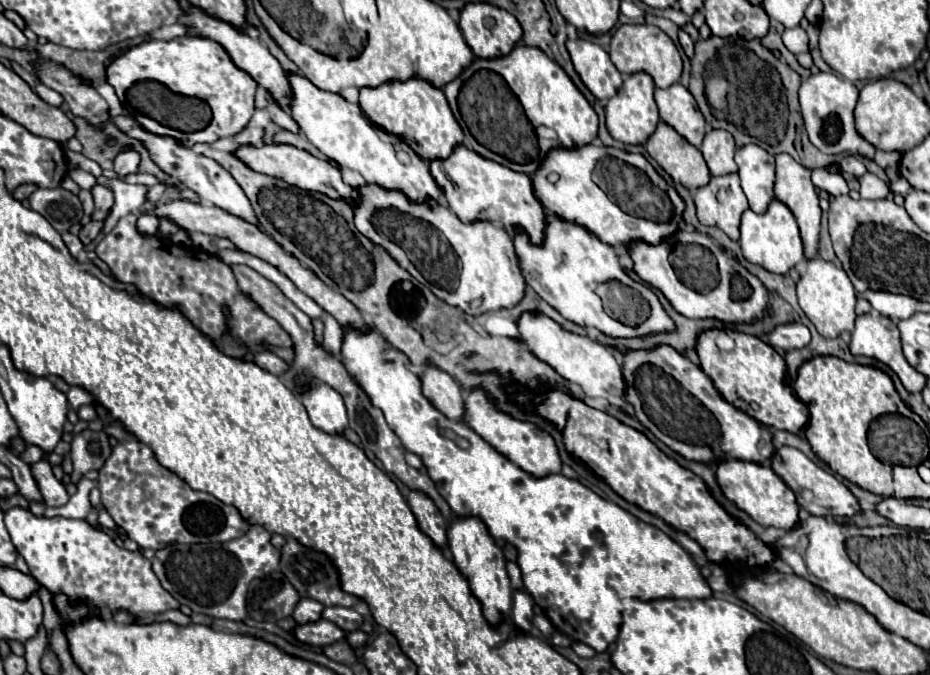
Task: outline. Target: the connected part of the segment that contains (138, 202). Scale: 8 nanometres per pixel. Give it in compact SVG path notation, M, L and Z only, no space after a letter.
M100 176L98 182L100 184L106 184L114 192L114 206L110 210L108 220L104 222L104 232L106 234L116 226L116 222L122 216L140 210L140 206L148 200L148 190L150 190L148 186L142 186L142 184L126 184L122 180L110 180L110 178L106 180L104 176Z

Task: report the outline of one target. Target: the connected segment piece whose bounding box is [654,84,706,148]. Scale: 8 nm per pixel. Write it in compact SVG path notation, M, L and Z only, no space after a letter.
M672 84L670 88L656 88L654 92L660 118L670 124L680 136L684 136L692 146L700 146L704 140L704 116L696 108L694 96L682 84Z

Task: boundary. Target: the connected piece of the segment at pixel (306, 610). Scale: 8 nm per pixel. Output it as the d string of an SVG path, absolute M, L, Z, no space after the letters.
M302 598L292 614L292 618L298 622L298 624L308 624L308 622L316 622L322 618L322 610L324 606L318 602L318 600L312 600L312 598Z

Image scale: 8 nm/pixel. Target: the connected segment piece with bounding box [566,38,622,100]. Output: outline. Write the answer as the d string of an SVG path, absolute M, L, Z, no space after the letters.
M578 38L568 40L566 48L582 82L598 100L612 98L618 92L622 86L622 76L602 46Z

